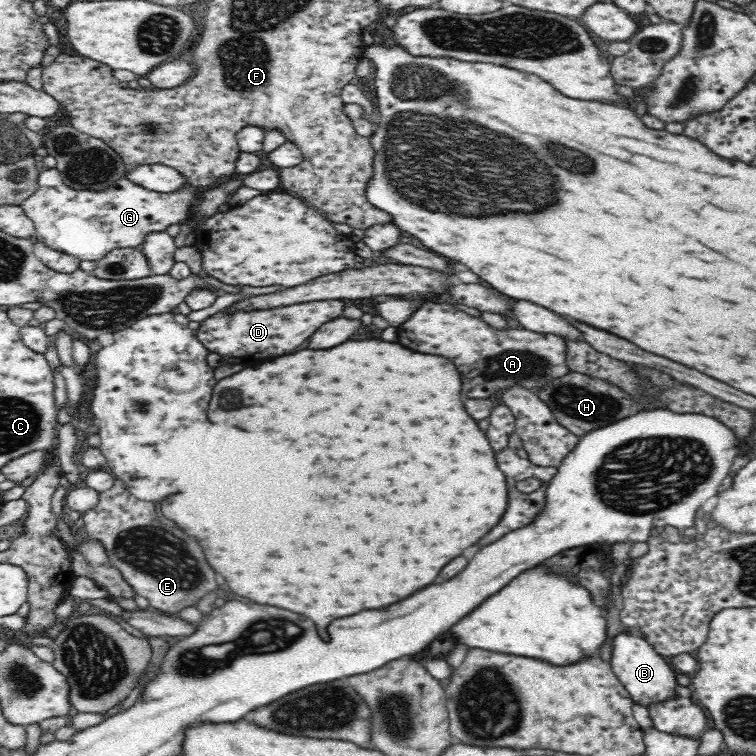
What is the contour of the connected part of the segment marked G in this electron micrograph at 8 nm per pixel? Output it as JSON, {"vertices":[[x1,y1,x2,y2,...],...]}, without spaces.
{"vertices":[[55,167,43,168,37,177,37,189,21,207,32,220,38,242,80,260,100,260,117,249,137,249,152,232,190,220,200,190,192,183,171,193,148,190,126,178,104,190,75,190,65,184]]}

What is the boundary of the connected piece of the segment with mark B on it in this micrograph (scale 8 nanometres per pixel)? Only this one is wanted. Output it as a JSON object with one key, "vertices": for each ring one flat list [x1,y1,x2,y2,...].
{"vertices":[[622,632,612,642,611,667,616,678,625,686,633,702,648,708,652,704,666,702,666,699,676,698,676,675,664,657,658,654,651,644,641,636]]}

